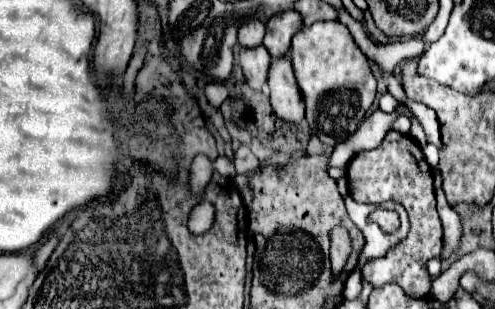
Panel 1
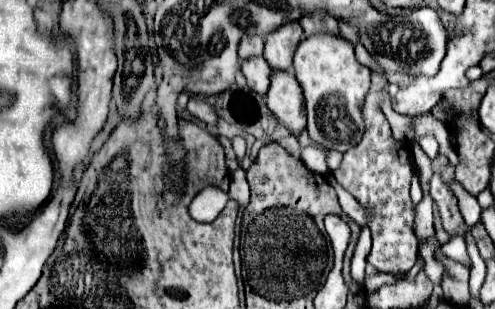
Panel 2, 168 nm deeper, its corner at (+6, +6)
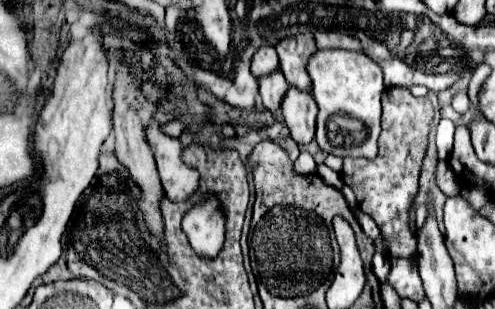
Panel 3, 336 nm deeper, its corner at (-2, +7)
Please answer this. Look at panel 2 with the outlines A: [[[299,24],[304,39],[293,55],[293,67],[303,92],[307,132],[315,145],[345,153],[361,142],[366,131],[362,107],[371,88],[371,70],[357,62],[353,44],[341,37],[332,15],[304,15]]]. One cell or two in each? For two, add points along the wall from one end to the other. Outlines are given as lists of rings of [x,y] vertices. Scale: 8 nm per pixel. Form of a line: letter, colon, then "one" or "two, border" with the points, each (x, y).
A: two, border (340, 37), (322, 32), (314, 33), (304, 38)

